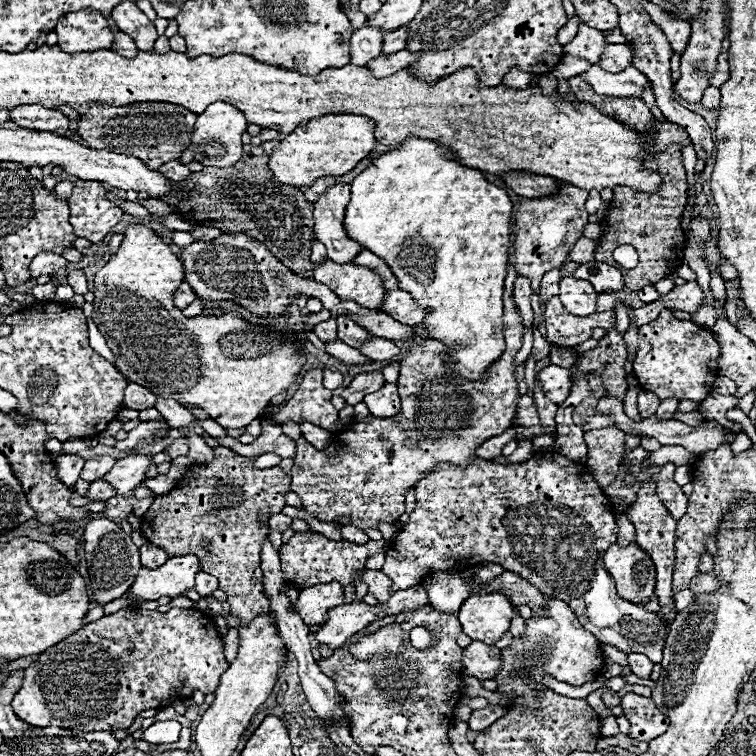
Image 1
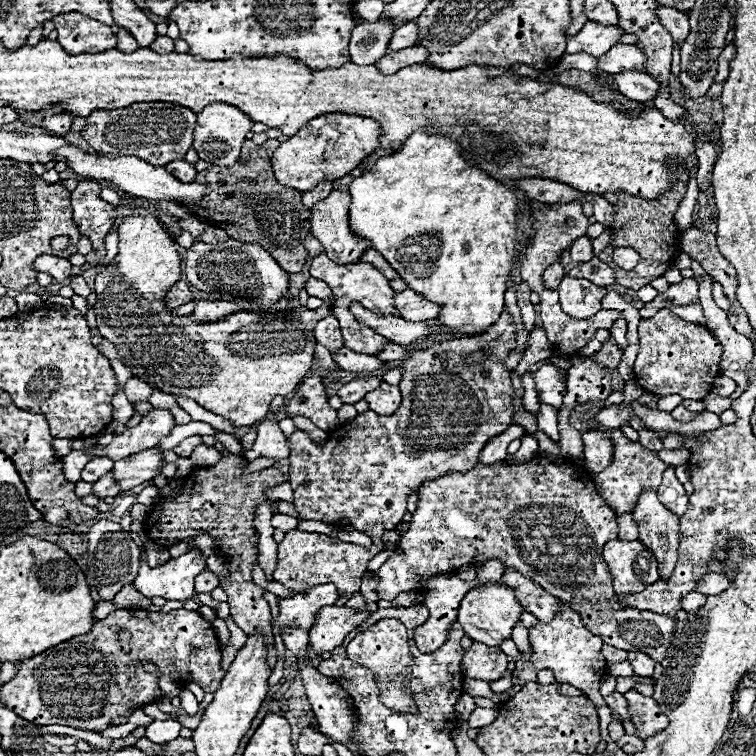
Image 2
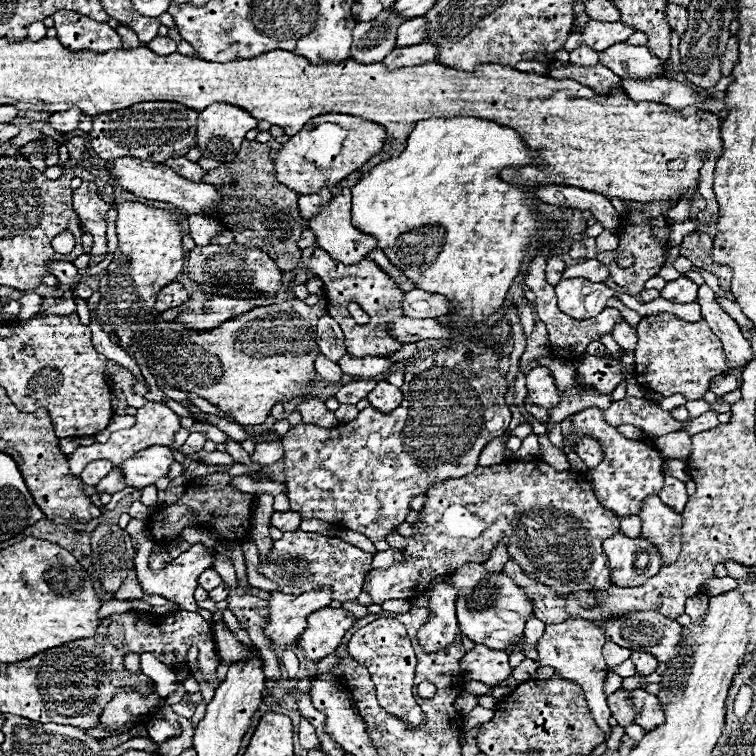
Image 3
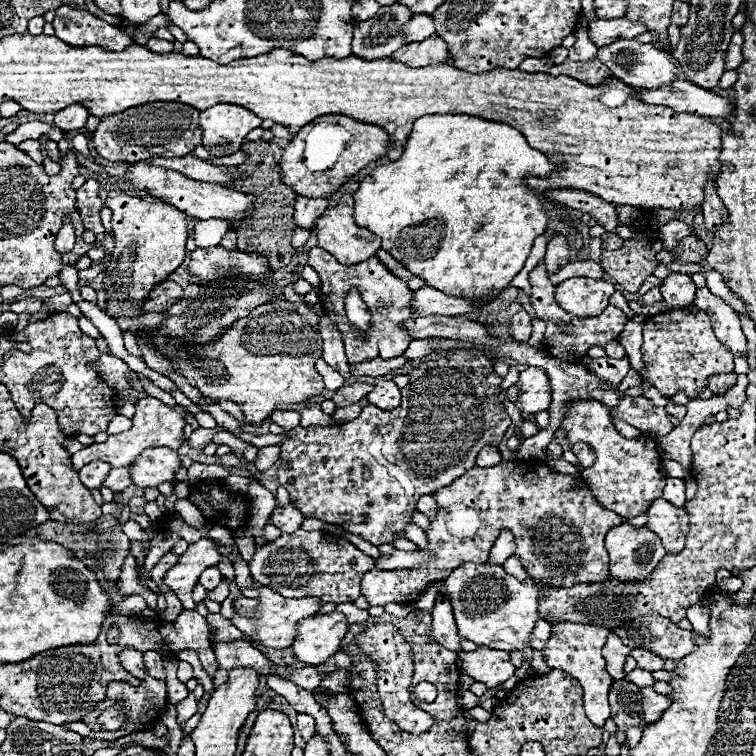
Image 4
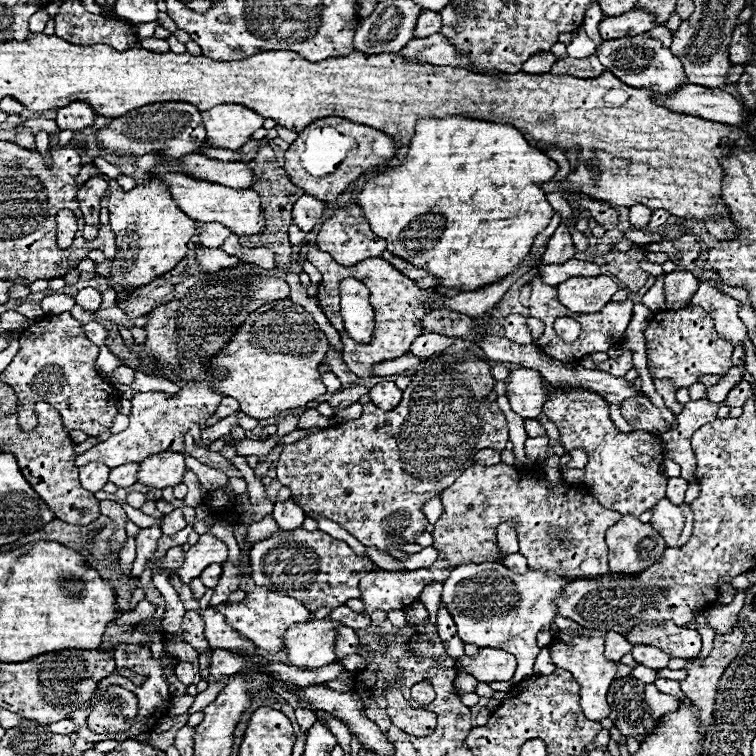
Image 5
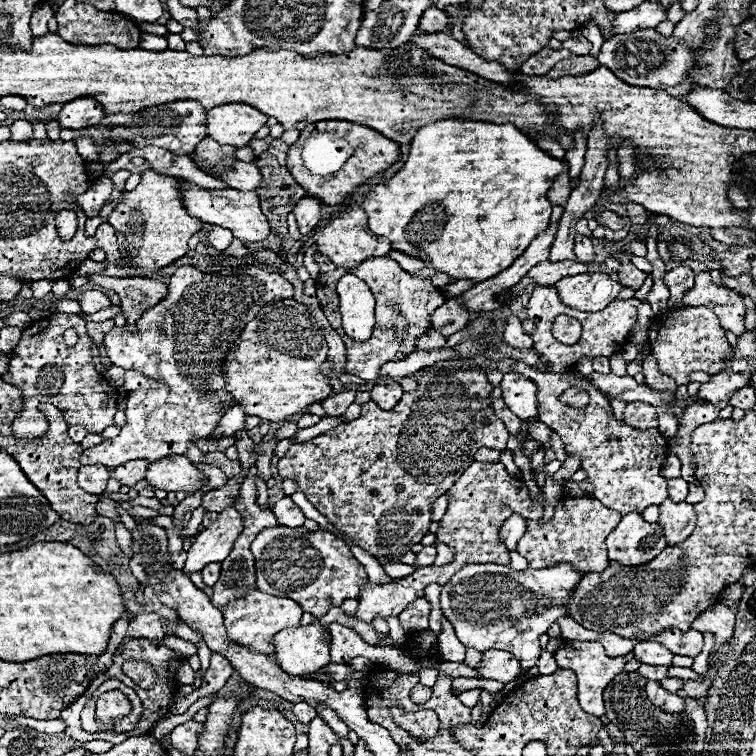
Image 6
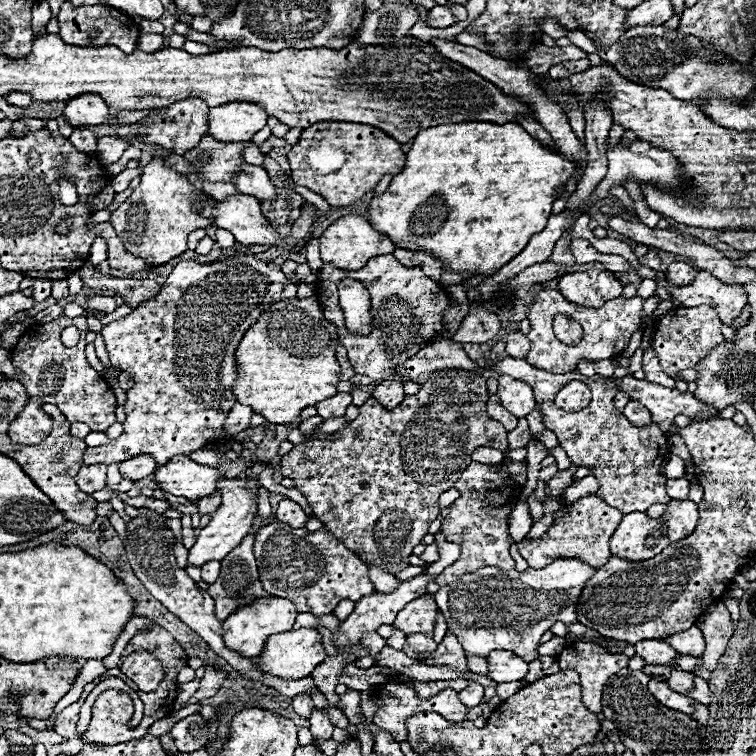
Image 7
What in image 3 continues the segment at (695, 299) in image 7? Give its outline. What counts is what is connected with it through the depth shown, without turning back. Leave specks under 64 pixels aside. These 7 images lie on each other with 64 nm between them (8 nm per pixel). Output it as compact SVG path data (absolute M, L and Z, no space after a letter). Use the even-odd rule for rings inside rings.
M706 284L699 287L696 302L702 306L702 316L708 320L712 332L724 344L724 352L728 354L728 362L730 362L730 374L740 376L738 368L744 362L752 360L750 342L742 336L740 326L736 324L736 320L728 312L722 310L722 306L716 302L714 292Z

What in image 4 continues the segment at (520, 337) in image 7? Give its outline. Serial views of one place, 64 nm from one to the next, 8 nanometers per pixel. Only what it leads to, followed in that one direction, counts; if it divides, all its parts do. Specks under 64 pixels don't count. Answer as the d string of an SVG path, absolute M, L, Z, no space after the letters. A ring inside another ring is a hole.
M526 310L522 312L516 312L512 318L510 318L510 336L516 340L516 342L528 342L530 340L530 332L532 332L532 324L530 324L530 316Z

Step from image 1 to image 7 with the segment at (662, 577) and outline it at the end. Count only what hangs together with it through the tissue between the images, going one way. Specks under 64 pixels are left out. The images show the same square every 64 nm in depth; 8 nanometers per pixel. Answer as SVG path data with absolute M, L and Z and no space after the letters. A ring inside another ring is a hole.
M672 500L664 518L668 522L670 540L678 542L694 532L698 524L698 504L692 500Z

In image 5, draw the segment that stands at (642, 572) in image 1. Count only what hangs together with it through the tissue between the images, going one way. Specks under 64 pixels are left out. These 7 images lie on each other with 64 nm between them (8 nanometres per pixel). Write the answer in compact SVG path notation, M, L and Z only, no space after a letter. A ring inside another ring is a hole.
M626 514L608 530L606 544L610 548L610 570L628 574L646 570L666 550L666 542L658 530L632 514Z

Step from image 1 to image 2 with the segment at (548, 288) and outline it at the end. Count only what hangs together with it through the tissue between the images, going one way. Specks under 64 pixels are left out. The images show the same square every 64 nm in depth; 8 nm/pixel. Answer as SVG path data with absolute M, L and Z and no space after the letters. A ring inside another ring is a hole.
M554 262L544 272L544 286L548 286L550 290L556 290L556 286L560 284L562 278L564 278L564 268L562 268L560 262Z

